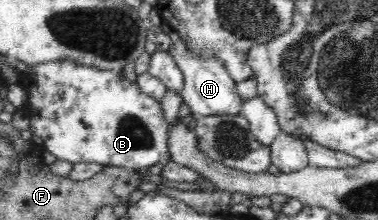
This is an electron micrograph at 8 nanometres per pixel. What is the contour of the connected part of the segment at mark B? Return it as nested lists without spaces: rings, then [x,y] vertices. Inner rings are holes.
[[[67,60],[65,62],[45,62],[45,64],[35,64],[35,66],[21,67],[20,81],[18,84],[27,92],[27,97],[29,97],[23,111],[24,115],[31,123],[30,130],[33,134],[43,139],[44,144],[41,149],[48,150],[51,154],[54,154],[57,159],[67,160],[73,164],[96,162],[105,166],[133,167],[133,169],[143,171],[146,171],[150,166],[159,163],[161,163],[164,167],[169,161],[171,161],[168,151],[169,125],[165,121],[161,103],[155,98],[152,98],[152,96],[141,92],[136,82],[128,80],[126,76],[122,74],[121,70],[101,70],[96,67],[81,66],[71,60]]]

